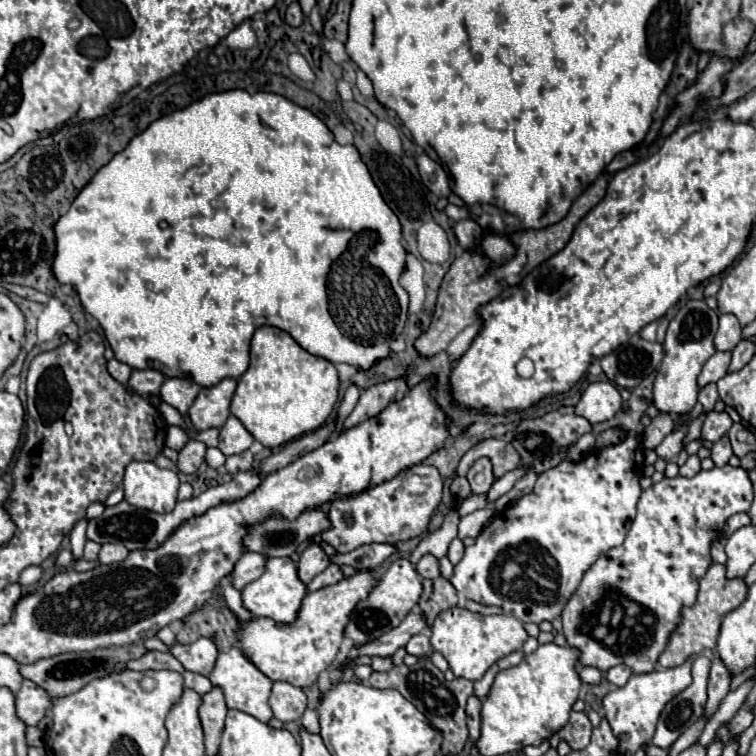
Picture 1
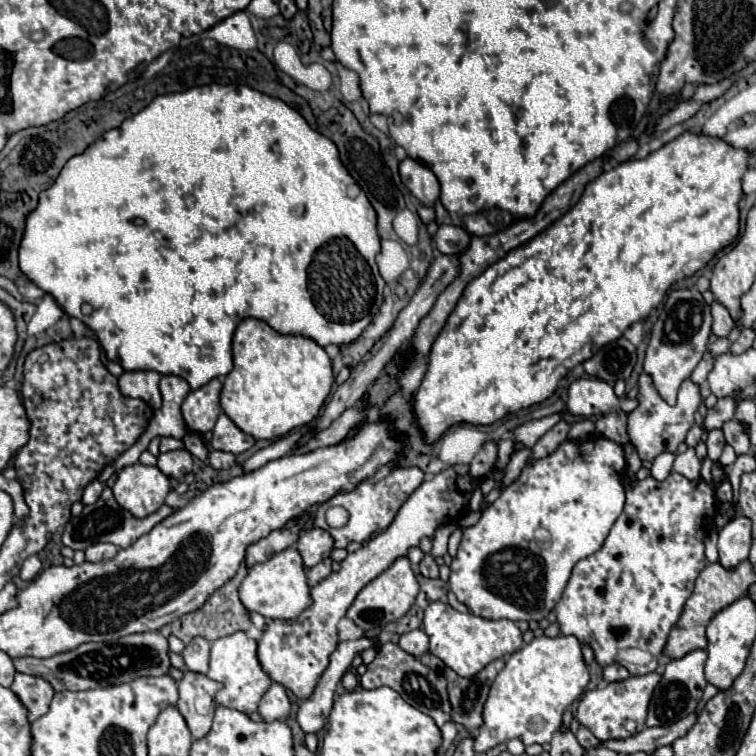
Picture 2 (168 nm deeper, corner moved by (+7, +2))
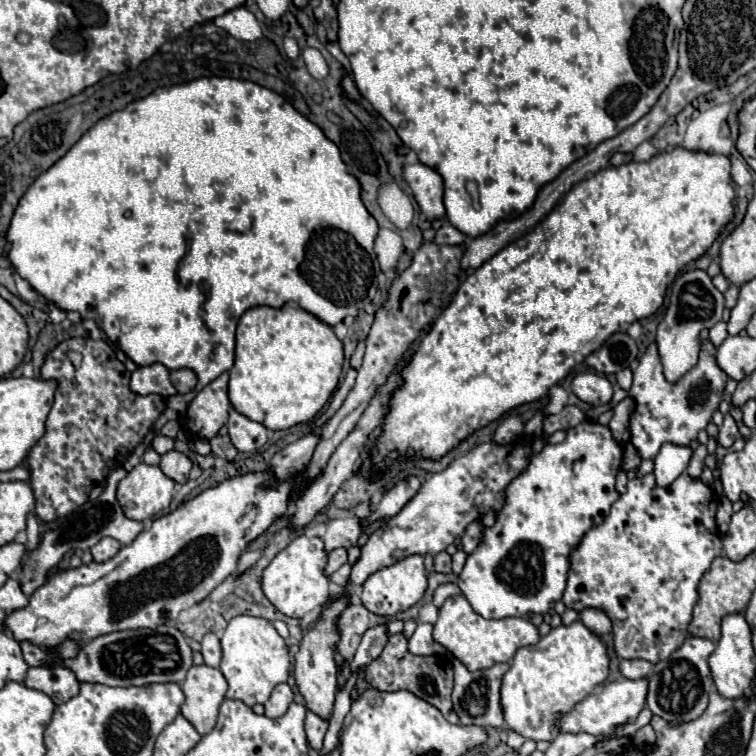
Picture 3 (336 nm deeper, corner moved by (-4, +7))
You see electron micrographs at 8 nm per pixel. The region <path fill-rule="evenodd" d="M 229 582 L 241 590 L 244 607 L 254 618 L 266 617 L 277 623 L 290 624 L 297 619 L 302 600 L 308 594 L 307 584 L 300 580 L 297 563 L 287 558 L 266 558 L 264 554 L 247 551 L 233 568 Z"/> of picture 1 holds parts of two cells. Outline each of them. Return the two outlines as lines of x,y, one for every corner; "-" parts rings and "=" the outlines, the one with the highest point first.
246,550
233,568
232,575
229,575
229,582
235,589
242,590
244,586
264,573
265,563
267,563
267,558
264,554
=
267,558
265,571
241,590
244,607
254,618
266,617
277,623
290,624
297,619
302,600
308,594
307,584
300,580
297,563
287,558

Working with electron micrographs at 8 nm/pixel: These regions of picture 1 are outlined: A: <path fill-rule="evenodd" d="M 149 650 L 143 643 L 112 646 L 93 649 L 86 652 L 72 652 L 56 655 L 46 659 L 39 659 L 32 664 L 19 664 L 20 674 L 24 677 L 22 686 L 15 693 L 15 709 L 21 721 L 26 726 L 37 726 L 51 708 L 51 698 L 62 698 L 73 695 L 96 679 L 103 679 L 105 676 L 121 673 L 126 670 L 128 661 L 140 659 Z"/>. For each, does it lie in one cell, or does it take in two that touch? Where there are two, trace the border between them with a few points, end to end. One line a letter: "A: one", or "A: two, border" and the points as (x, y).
A: two, border (24, 680), (27, 678), (38, 684), (50, 698)

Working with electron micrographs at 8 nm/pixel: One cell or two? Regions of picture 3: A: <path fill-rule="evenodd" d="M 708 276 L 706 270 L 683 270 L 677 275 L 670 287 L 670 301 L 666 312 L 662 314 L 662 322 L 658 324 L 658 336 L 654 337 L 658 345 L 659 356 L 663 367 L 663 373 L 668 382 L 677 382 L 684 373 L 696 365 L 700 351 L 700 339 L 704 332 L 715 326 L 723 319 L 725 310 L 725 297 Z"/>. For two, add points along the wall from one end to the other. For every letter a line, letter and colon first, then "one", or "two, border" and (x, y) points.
A: one

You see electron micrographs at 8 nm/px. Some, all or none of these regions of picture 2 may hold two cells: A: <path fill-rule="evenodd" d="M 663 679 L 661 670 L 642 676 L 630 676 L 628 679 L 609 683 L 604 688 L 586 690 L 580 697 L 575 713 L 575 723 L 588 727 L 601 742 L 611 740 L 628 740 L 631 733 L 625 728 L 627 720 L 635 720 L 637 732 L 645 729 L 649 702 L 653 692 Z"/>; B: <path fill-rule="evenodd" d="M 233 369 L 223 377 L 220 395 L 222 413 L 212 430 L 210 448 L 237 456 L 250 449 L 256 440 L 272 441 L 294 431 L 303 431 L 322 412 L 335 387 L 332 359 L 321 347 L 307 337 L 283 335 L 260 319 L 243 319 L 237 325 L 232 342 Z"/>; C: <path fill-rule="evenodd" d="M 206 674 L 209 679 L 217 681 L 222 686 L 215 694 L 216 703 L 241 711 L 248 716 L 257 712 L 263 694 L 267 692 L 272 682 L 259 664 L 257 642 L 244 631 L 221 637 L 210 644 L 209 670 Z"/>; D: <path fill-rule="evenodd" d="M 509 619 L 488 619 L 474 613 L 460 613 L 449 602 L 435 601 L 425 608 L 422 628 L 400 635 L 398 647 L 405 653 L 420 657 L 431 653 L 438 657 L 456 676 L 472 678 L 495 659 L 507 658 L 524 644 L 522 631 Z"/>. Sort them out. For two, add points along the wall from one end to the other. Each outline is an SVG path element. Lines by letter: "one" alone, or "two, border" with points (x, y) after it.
A: one
B: two, border (222, 412), (239, 426), (255, 440)
C: one
D: two, border (422, 628), (428, 637), (428, 651)

